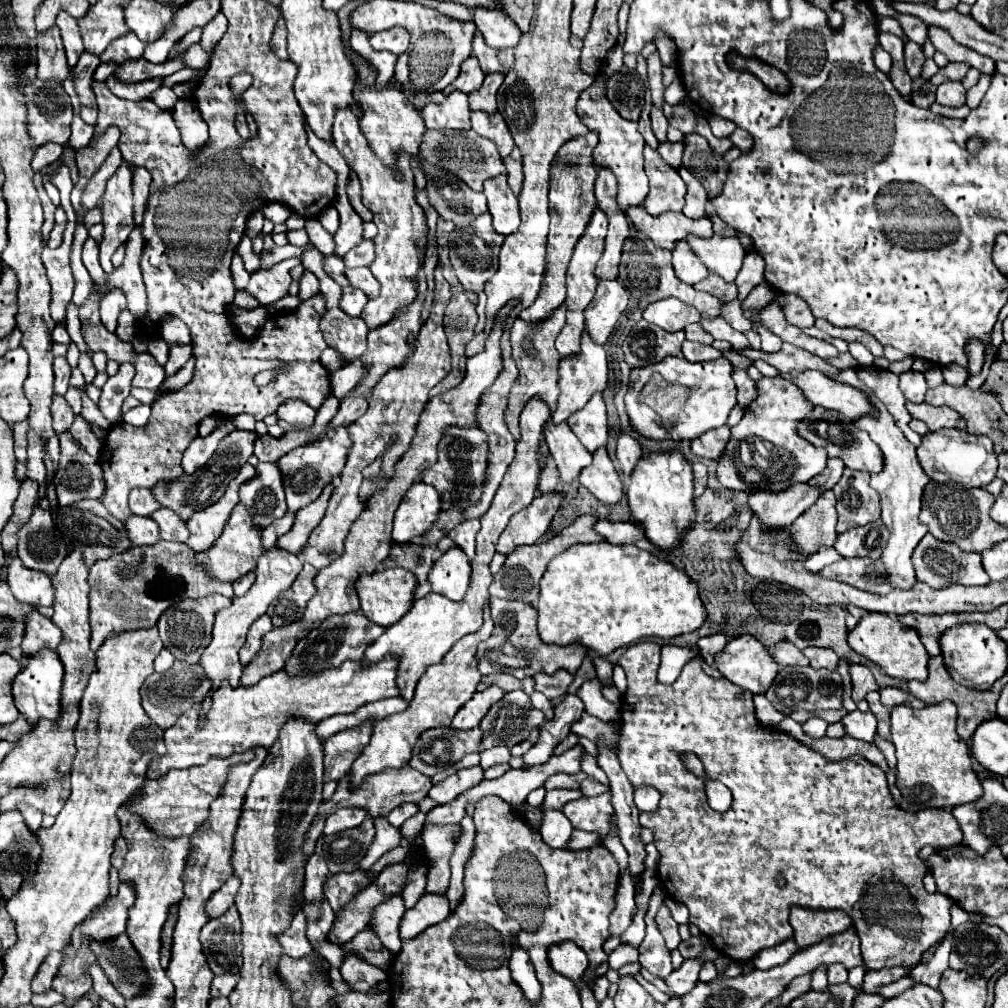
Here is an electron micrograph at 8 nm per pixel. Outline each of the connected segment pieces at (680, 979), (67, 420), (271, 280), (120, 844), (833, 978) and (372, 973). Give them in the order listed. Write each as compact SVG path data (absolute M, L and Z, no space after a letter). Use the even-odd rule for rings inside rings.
M693 958L693 960L685 960L681 964L681 968L673 970L665 982L671 986L673 990L673 996L683 996L687 992L691 992L691 988L695 988L697 980L699 980L699 970L703 968L705 962L701 962L699 958Z
M53 396L51 414L53 414L53 430L55 430L57 434L61 434L61 432L65 432L67 428L71 428L75 414L73 414L71 406L65 402L63 396Z
M289 258L267 270L257 270L251 274L247 292L251 292L261 305L271 306L270 303L288 295L288 289L293 282L289 272L297 264L301 264L299 258Z
M119 836L114 845L113 850L113 858L111 858L111 864L113 864L113 868L121 868L121 864L124 864L124 858L128 852L127 842L122 836Z
M829 964L827 966L827 979L829 984L847 982L847 968L843 968L841 964Z
M349 952L345 956L341 976L345 982L349 982L353 986L353 990L359 992L367 992L371 988L375 988L379 982L387 980L387 972L373 966L373 964L365 964L365 960L357 954L357 952Z

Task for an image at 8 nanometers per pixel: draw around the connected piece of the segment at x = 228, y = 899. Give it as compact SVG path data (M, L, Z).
M231 876L211 898L209 898L209 902L207 902L207 914L211 916L211 918L217 918L217 916L221 916L227 908L231 908L233 904L235 904L235 894L237 894L237 890L239 890L239 884L241 884L241 880L237 878L237 876Z

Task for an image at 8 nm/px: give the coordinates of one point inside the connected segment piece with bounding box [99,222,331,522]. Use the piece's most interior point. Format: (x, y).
(190, 278)

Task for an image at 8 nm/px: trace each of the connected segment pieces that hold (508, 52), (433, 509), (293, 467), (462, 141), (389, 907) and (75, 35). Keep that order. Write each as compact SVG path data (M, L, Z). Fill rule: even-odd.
M479 32L475 34L473 40L473 56L477 56L485 74L491 72L507 74L513 66L513 48L505 48L505 50L489 48L487 44L483 44L483 36L479 36Z
M423 482L413 484L395 512L393 540L399 544L407 544L413 538L423 536L433 528L439 512L441 500L437 488L431 488L431 484Z
M337 428L333 432L333 436L309 442L301 448L295 448L277 462L281 472L283 472L283 486L285 486L285 494L287 494L287 506L289 506L291 512L297 512L299 508L315 502L319 498L321 490L329 482L333 482L333 478L341 476L343 464L347 462L347 452L351 450L353 440L351 440L347 428ZM333 436L341 436L341 438L333 438Z
M427 130L423 136L423 148L419 150L419 162L445 168L447 172L459 176L465 184L469 184L469 188L477 192L483 192L483 182L487 178L505 174L503 160L495 144L487 138L477 136L475 130L467 130L467 132L431 132Z
M391 896L387 902L383 902L379 908L375 908L375 914L371 918L371 926L379 934L383 946L387 946L393 954L399 952L399 920L405 912L403 896Z
M59 12L57 16L57 26L61 28L61 38L65 44L65 52L67 52L67 60L69 66L73 68L83 52L83 40L79 34L79 26L77 26L77 18L71 18L69 12Z

